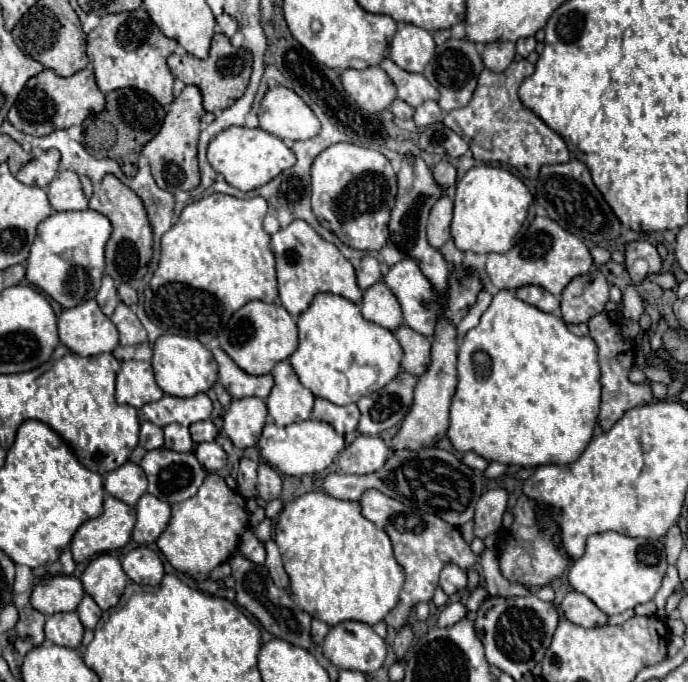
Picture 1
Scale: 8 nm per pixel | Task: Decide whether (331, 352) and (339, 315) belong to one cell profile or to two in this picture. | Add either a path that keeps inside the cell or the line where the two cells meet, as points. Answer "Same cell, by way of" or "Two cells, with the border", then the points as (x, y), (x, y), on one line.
Same cell, by way of (345, 333)

